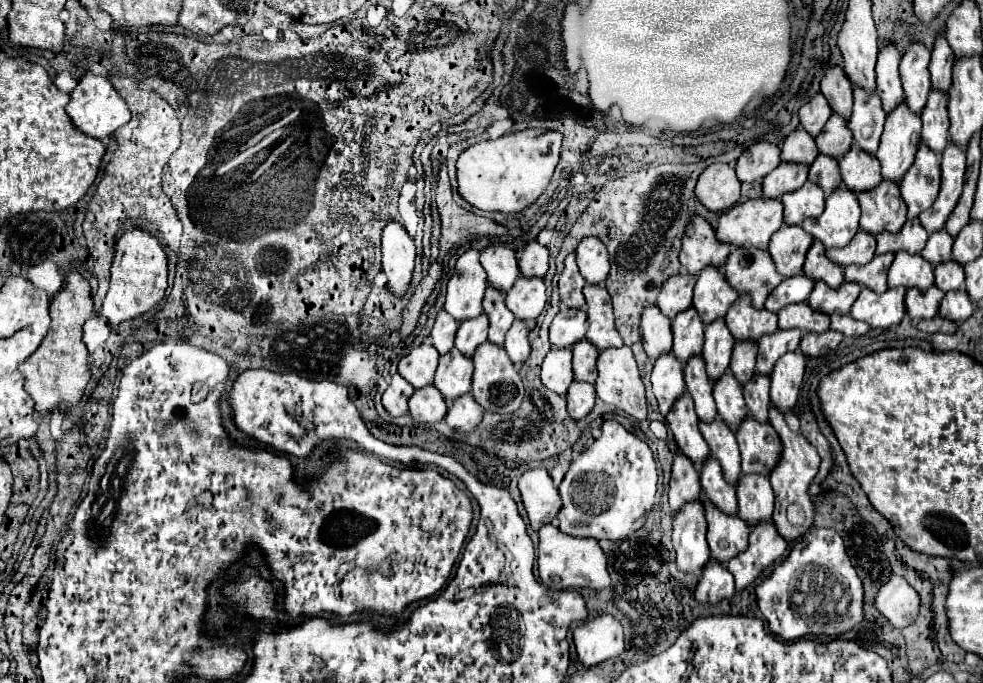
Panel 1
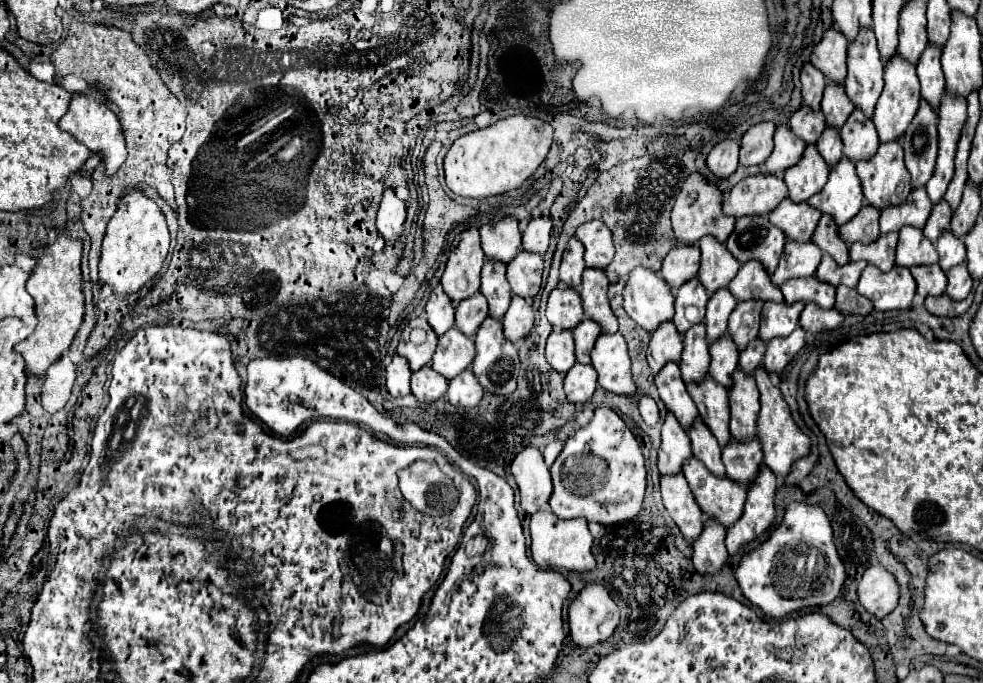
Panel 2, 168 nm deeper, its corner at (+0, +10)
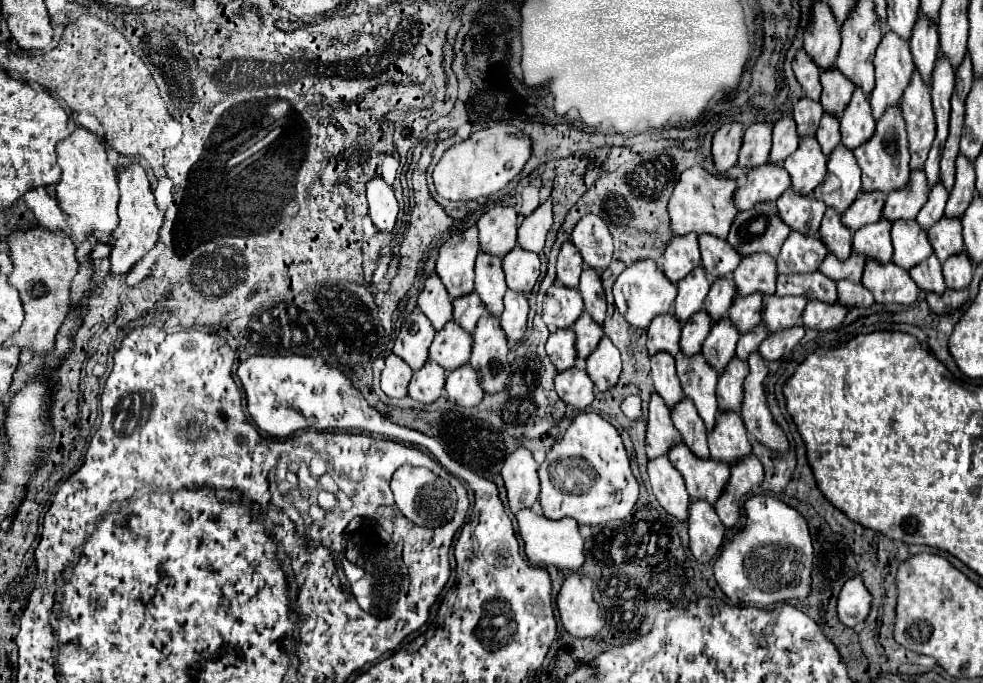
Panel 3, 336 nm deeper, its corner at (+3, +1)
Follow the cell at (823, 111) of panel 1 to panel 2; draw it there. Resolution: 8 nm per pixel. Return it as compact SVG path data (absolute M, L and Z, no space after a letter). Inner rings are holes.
M805 62L801 68L801 84L803 84L803 104L811 108L819 108L823 90L827 86L823 72L815 68L811 62Z

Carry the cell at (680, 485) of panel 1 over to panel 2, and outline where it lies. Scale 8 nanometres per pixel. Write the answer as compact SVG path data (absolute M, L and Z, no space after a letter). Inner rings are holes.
M667 410L663 428L661 428L661 446L657 454L657 466L661 474L681 472L683 460L691 458L691 440L677 418Z

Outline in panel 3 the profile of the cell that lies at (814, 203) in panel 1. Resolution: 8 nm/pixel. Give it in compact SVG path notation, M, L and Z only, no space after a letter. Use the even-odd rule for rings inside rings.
M806 137L800 141L798 153L786 157L782 167L788 171L792 181L792 191L798 195L812 195L812 191L826 177L826 157L822 157L816 137Z

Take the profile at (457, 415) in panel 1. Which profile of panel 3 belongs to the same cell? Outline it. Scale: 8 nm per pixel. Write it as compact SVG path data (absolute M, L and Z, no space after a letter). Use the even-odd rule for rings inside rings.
M468 365L448 373L446 391L448 399L460 407L476 407L484 397L482 387L478 385L478 375Z

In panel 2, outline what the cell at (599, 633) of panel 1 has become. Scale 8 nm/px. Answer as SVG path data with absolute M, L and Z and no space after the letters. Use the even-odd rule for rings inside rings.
M587 582L569 602L569 628L577 646L593 646L607 640L619 624L619 608L607 588Z

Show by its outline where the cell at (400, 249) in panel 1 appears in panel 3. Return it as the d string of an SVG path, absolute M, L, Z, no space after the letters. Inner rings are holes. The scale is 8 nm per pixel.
M380 177L372 179L366 185L366 197L370 205L370 219L382 233L392 233L398 219L398 201L390 185L386 185Z

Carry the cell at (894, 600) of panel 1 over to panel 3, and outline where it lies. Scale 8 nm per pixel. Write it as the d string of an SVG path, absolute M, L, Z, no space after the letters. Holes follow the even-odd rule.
M860 577L848 579L838 597L838 617L848 627L862 627L872 611L872 595Z

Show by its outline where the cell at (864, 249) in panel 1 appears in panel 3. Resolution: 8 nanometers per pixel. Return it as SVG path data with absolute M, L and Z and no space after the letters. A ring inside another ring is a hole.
M860 193L858 201L854 201L854 205L842 215L842 223L850 231L858 231L864 225L878 223L878 219L882 217L884 201L886 197L882 197L882 193Z

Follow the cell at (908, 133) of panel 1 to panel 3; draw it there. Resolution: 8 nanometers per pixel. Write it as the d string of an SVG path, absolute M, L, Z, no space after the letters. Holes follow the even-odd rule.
M888 31L876 49L874 67L876 87L870 95L870 107L874 121L878 121L888 107L900 105L904 89L910 85L914 63L910 57L908 41L902 41L900 37L896 37L896 33Z

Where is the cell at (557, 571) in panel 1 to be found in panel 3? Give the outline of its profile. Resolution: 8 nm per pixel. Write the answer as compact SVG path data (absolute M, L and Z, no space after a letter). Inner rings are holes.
M522 509L516 513L518 519L518 531L524 539L524 551L534 567L546 567L554 565L558 569L568 569L568 571L578 571L584 563L584 539L580 535L578 523L570 517L564 517L562 521L550 521L546 517L540 517L532 513L530 509Z

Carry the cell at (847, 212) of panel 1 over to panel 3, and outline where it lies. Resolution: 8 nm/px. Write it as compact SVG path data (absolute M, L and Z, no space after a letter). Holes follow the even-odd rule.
M838 147L836 153L828 157L828 175L822 185L814 189L814 199L844 215L844 211L858 199L858 195L860 169L854 161L854 155L848 149Z

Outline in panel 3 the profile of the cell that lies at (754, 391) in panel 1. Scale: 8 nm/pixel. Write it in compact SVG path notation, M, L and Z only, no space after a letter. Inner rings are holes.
M758 325L758 329L754 329L754 333L746 333L746 337L740 337L738 347L736 347L736 357L746 361L754 351L758 351L760 343L766 339L766 329L762 329L762 325Z

